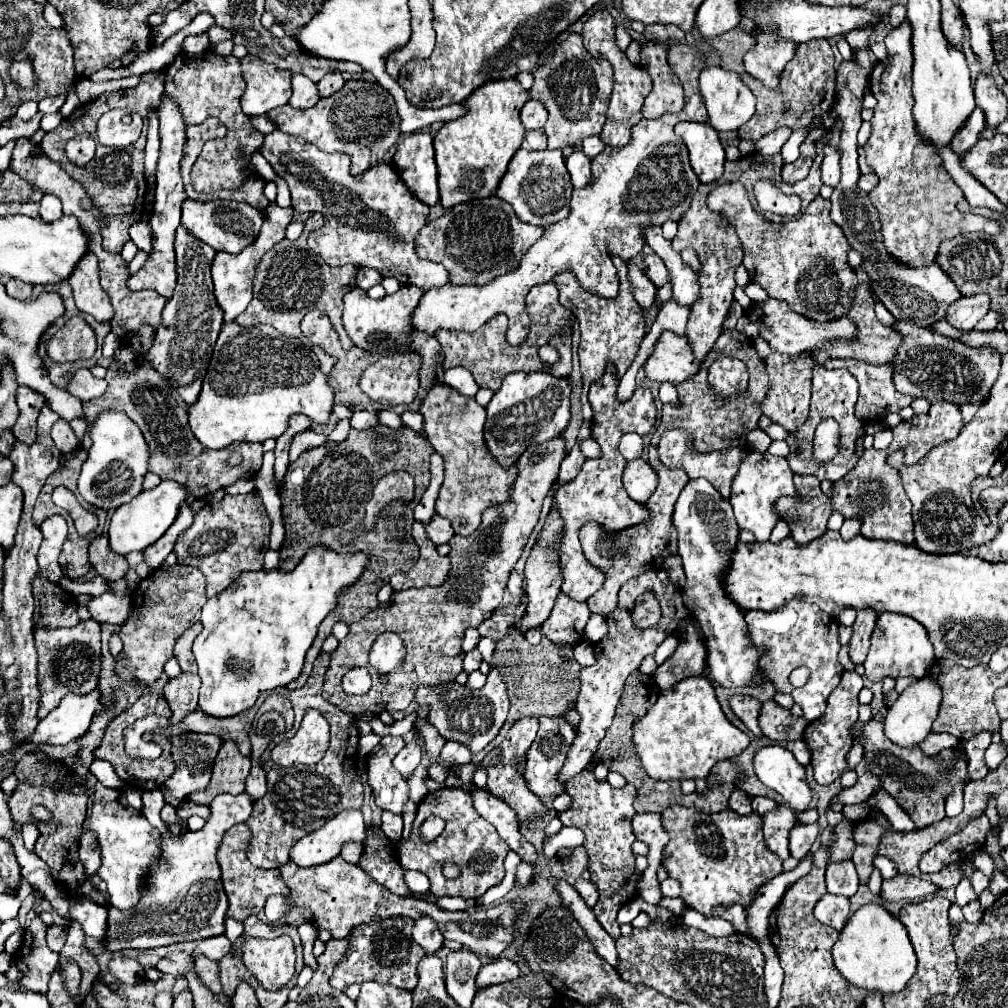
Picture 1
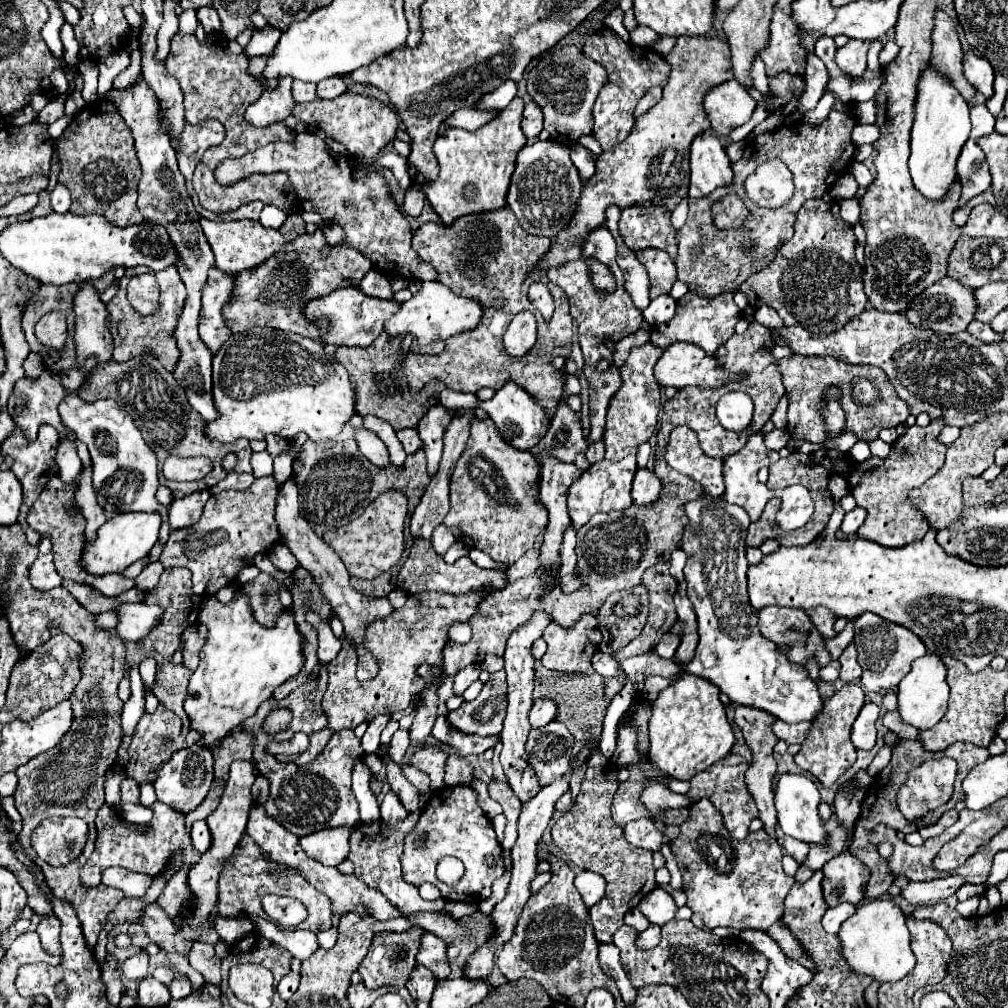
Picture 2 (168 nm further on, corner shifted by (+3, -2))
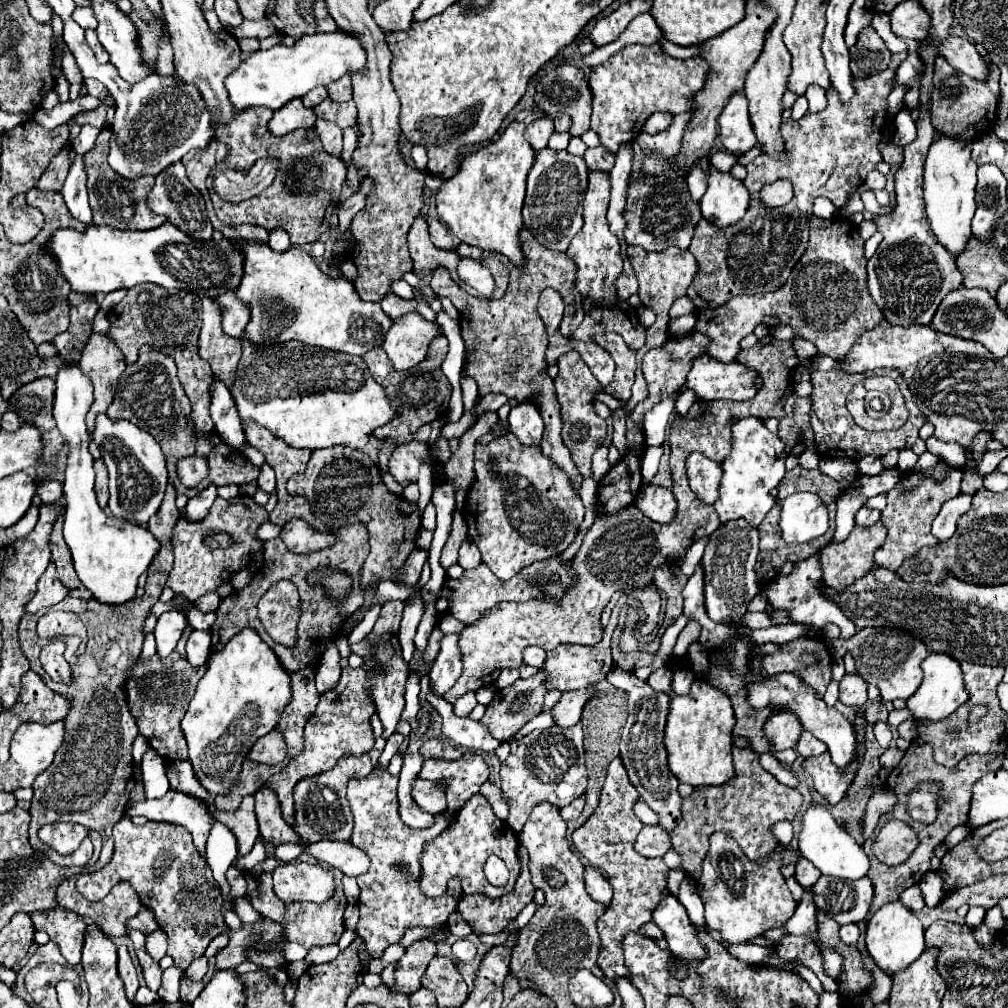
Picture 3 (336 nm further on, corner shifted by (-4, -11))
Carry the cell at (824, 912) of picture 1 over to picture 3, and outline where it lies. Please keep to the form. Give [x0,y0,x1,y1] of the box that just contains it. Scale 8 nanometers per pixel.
[839,923,859,945]

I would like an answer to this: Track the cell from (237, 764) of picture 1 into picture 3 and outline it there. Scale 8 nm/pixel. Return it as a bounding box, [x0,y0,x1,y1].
[249,731,287,765]

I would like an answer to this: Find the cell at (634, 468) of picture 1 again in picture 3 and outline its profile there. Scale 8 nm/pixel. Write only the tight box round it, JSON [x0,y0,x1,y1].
[635,485,677,525]

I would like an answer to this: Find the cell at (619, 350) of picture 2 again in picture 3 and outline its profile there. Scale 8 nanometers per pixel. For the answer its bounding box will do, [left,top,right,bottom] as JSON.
[625,245,697,413]

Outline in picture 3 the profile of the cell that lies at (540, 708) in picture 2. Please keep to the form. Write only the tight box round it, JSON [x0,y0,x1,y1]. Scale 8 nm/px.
[551,685,597,727]

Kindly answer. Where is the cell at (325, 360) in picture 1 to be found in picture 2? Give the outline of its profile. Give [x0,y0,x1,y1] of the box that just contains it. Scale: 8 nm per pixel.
[224,226,370,346]

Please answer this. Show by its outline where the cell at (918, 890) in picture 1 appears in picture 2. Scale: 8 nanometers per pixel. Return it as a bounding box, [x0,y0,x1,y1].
[900,874,964,906]

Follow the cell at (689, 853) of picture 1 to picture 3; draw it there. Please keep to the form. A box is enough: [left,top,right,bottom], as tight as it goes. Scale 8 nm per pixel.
[699,833,795,943]

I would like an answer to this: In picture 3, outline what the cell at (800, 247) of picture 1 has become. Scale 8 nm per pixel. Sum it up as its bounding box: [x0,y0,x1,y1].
[705,215,883,363]

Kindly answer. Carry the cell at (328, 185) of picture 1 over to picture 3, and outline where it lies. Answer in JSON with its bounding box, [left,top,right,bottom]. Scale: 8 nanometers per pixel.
[217,159,277,203]

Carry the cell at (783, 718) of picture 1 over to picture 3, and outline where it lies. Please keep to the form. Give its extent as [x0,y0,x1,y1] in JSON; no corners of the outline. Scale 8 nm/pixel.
[797,731,827,759]

